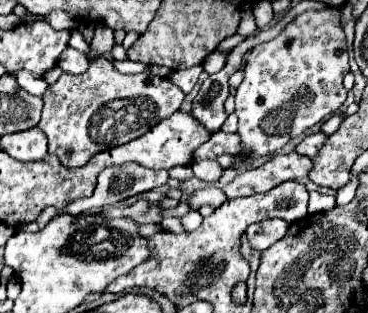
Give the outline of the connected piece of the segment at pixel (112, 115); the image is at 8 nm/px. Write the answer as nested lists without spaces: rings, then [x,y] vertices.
[[[99,57],[83,75],[63,73],[55,85],[47,87],[39,129],[49,139],[49,153],[57,155],[65,167],[77,169],[95,153],[125,145],[147,133],[173,115],[181,107],[183,97],[185,93],[163,77],[149,73],[121,75],[105,57]]]

